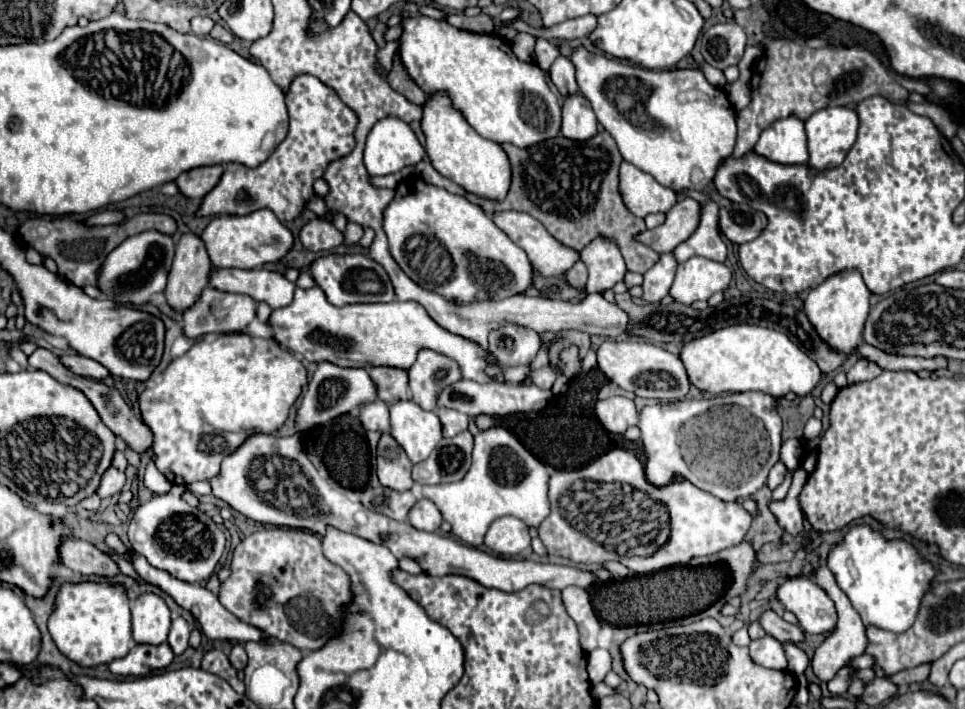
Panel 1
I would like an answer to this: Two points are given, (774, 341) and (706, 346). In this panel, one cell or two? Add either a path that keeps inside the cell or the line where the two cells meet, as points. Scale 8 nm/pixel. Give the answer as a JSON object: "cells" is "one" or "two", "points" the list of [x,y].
{"cells":"one","points":[[740,346]]}

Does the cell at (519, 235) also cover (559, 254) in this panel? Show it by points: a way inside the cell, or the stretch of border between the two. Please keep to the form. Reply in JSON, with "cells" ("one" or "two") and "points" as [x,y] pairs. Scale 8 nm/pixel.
{"cells":"one","points":[[533,233]]}

